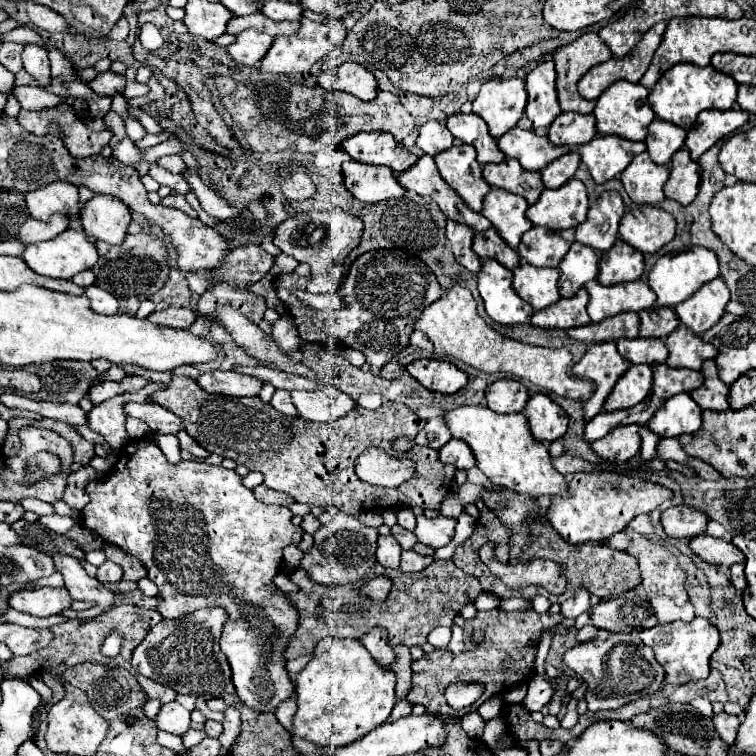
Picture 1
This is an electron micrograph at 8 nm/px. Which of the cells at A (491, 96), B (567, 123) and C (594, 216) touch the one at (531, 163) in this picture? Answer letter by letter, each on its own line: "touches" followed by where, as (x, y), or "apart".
A: touches (507, 131)
B: touches (558, 145)
C: apart

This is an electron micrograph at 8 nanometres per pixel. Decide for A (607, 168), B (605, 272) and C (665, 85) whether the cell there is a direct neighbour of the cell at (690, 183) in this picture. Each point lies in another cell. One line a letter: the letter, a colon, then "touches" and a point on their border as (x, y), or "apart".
A: apart
B: apart
C: apart

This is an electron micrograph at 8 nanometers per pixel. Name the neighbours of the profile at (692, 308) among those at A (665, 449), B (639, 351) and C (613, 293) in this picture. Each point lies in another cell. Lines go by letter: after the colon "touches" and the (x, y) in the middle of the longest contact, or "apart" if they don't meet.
A: apart
B: apart
C: apart

